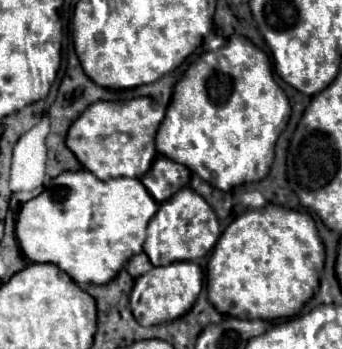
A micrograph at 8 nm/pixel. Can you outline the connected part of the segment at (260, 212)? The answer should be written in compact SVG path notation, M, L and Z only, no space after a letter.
M267 204L235 218L219 236L207 262L207 296L221 314L235 318L293 318L319 288L325 250L307 212Z

